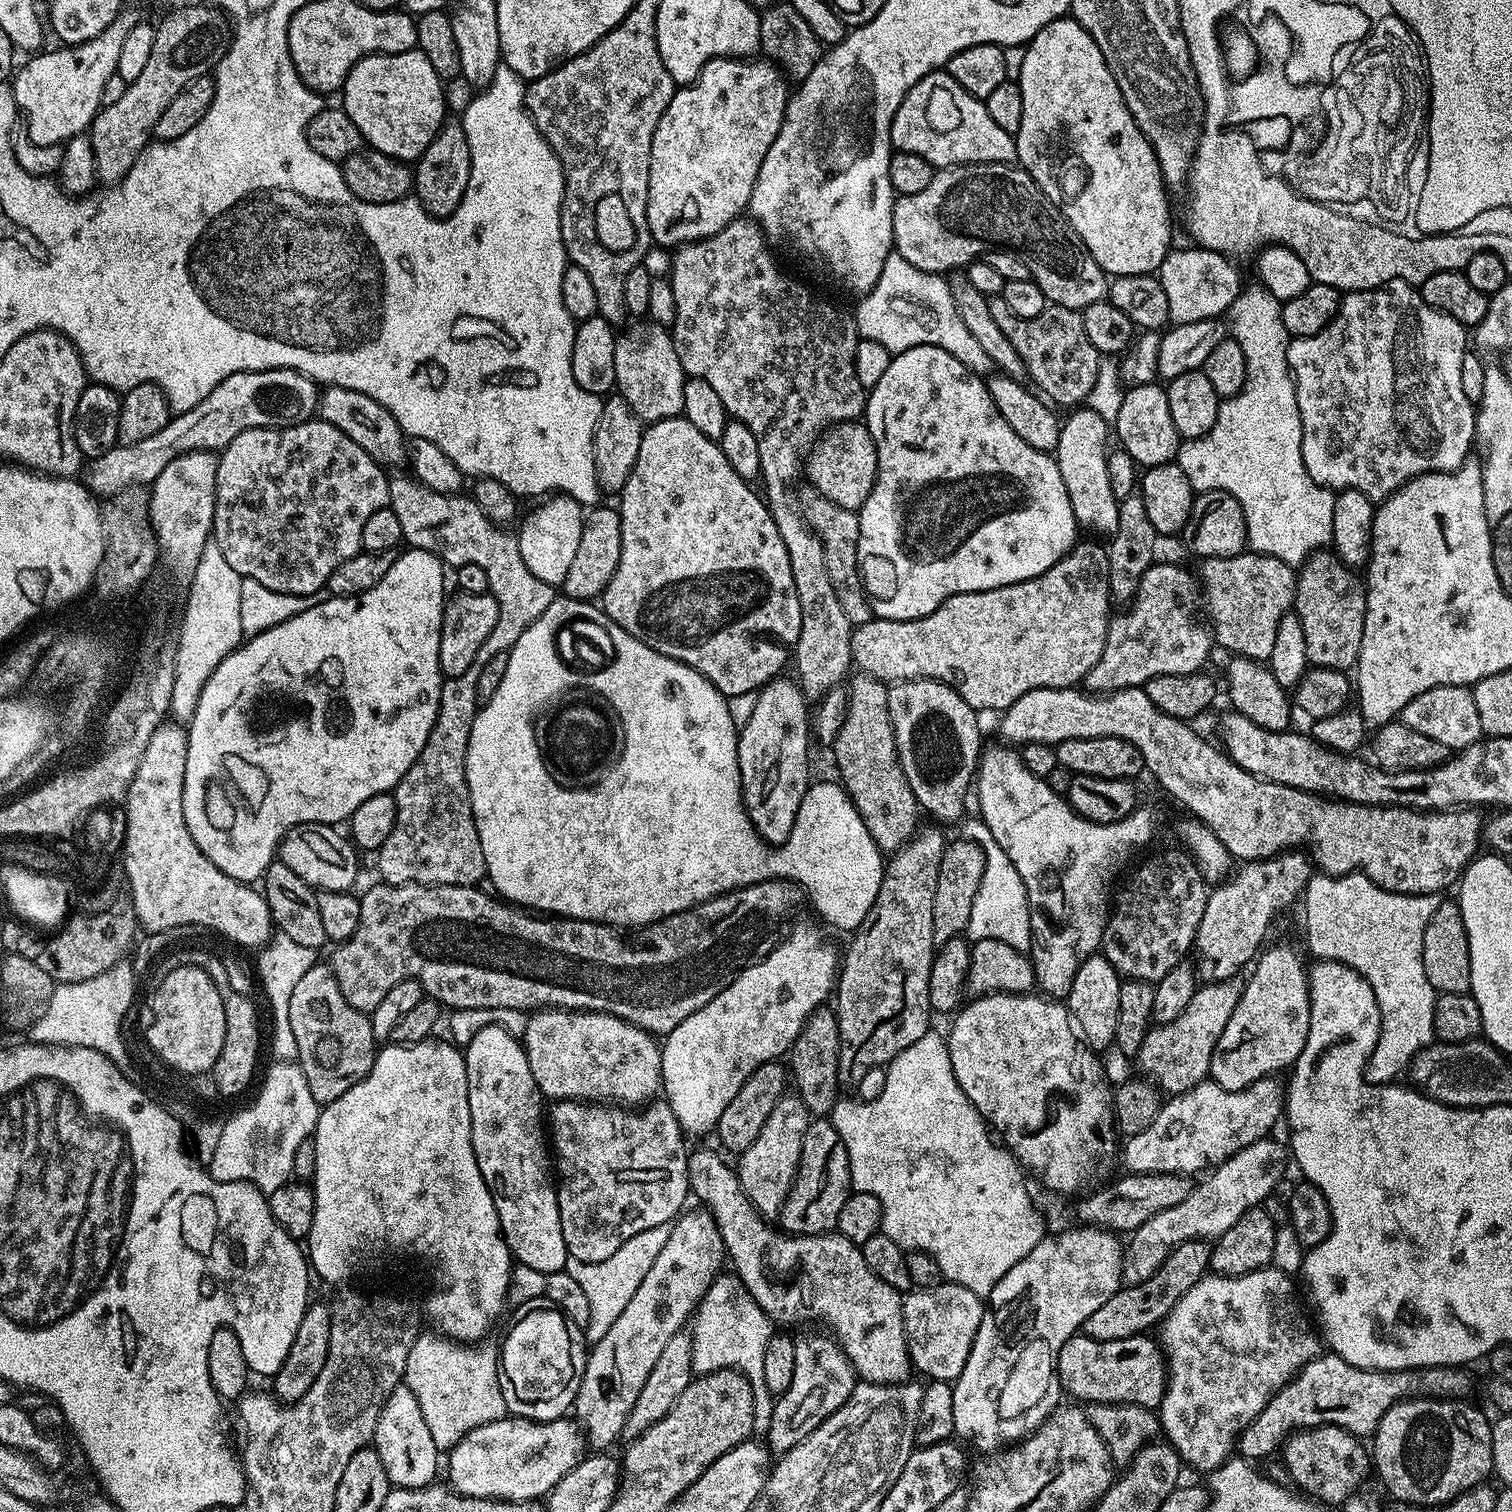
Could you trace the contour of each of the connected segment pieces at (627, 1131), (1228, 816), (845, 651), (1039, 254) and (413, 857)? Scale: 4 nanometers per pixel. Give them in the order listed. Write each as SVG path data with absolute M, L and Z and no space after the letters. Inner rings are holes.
M557 1100L550 1108L550 1144L554 1149L554 1168L558 1173L558 1183L556 1185L556 1197L558 1198L558 1214L562 1218L562 1236L566 1238L566 1248L569 1257L578 1262L602 1262L622 1246L634 1234L642 1234L642 1230L650 1230L650 1226L662 1226L672 1224L673 1221L685 1211L684 1203L690 1200L690 1189L688 1186L688 1153L689 1145L684 1145L686 1133L680 1127L678 1118L674 1110L666 1102L653 1102L641 1107L640 1112L635 1116L635 1111L624 1106L601 1106L596 1102L577 1102L574 1100ZM656 1208L656 1216L644 1216L647 1212L652 1212Z
M1076 686L1071 688L1039 688L1038 690L1030 690L1026 694L1022 694L1022 698L1018 698L1018 702L1014 702L1010 707L1003 709L1001 716L1004 717L1000 720L1000 732L1008 739L1005 741L1012 746L1023 746L1025 744L1050 744L1055 746L1067 740L1081 740L1082 738L1115 738L1116 740L1130 742L1130 746L1136 748L1138 754L1144 760L1146 772L1149 772L1188 811L1188 814L1191 814L1197 821L1209 827L1214 832L1215 837L1218 838L1218 841L1222 842L1222 846L1229 851L1233 861L1236 862L1266 860L1281 852L1303 849L1305 847L1303 844L1308 844L1309 849L1307 848L1307 851L1310 853L1310 859L1321 873L1330 876L1345 876L1348 872L1362 872L1365 876L1370 877L1379 888L1384 888L1387 892L1401 892L1407 896L1435 896L1443 893L1443 888L1448 888L1451 884L1453 887L1459 881L1461 872L1467 868L1471 860L1476 859L1482 848L1482 819L1480 820L1479 816L1481 813L1476 810L1417 812L1415 808L1385 808L1383 806L1369 806L1367 804L1326 802L1323 795L1314 792L1303 792L1297 788L1282 786L1269 780L1262 780L1259 776L1255 776L1239 768L1228 757L1227 752L1217 747L1215 743L1212 745L1206 737L1199 736L1192 729L1193 725L1191 723L1174 718L1170 714L1162 714L1162 710L1158 710L1158 706L1154 706L1150 702L1150 698L1144 693L1143 687L1127 688L1126 690L1109 692L1107 694L1093 694L1087 690L1081 690Z
M741 218L730 222L710 238L675 249L670 279L676 318L670 331L678 362L682 362L685 373L702 378L702 382L710 382L710 386L722 398L722 406L726 406L729 417L750 426L750 434L758 438L760 475L768 512L774 518L782 540L786 542L794 584L802 606L802 630L794 649L795 675L805 697L820 698L839 689L849 675L848 668L853 667L854 625L842 611L838 594L834 594L830 574L826 574L826 554L822 550L822 542L804 517L798 496L796 500L792 493L792 480L799 476L801 479L808 453L829 428L845 424L848 420L859 421L865 415L866 389L858 382L858 374L854 374L854 350L858 339L855 315L851 311L843 312L838 305L820 296L812 296L811 290L802 281L787 276L776 265L768 247L770 241L764 235L764 229L751 218Z
M954 164L950 168L941 168L936 171L934 178L930 178L930 186L923 188L919 194L897 196L892 221L894 222L894 238L892 239L892 243L894 245L895 255L906 258L912 266L918 266L918 270L922 270L923 272L948 274L953 270L963 269L977 258L987 257L989 252L1005 251L1014 254L1018 258L1022 258L1022 262L1026 262L1026 266L1030 266L1032 279L1036 281L1037 286L1042 290L1042 294L1052 304L1057 304L1063 308L1082 310L1094 302L1105 299L1108 295L1108 286L1110 283L1108 273L1103 272L1098 266L1098 262L1094 262L1090 250L1086 250L1082 238L1078 238L1078 234L1072 229L1070 222L1060 212L1058 205L1050 202L1050 198L1046 198L1046 194L1042 189L1019 166L1010 164Z
M400 474L388 478L388 507L398 514L403 543L408 548L435 552L445 565L453 569L463 564L482 566L482 570L486 570L486 579L490 581L488 591L498 602L498 622L494 622L494 630L490 630L486 642L482 642L482 650L474 654L474 662L470 662L466 674L445 679L434 730L430 730L430 738L426 738L426 746L422 746L422 754L418 754L414 766L406 770L394 789L394 830L390 830L390 838L386 838L375 859L380 867L379 879L386 884L476 886L481 883L480 879L485 879L486 873L482 842L478 842L466 782L466 750L478 711L478 674L482 674L482 666L496 655L511 652L514 642L530 630L546 606L557 599L558 592L530 572L522 560L517 537L501 525L492 523L471 495L438 494L411 475L396 475Z

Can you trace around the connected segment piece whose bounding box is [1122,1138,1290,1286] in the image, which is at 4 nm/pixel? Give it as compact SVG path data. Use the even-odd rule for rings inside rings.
M1265 1138L1238 1150L1229 1160L1223 1160L1215 1165L1209 1180L1197 1183L1190 1195L1178 1202L1170 1210L1162 1210L1162 1214L1154 1214L1150 1222L1131 1233L1129 1244L1126 1244L1126 1255L1122 1269L1122 1280L1125 1285L1140 1284L1149 1280L1153 1274L1165 1263L1168 1248L1169 1252L1177 1246L1193 1240L1215 1241L1242 1214L1251 1208L1259 1208L1264 1201L1273 1195L1278 1182L1285 1179L1284 1167L1290 1164L1290 1152L1273 1138Z

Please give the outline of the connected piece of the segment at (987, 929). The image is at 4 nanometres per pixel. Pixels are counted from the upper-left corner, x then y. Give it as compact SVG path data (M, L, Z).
M979 818L963 821L963 839L973 840L984 852L984 873L978 886L978 894L974 894L974 907L970 909L970 922L966 929L969 941L975 942L994 938L998 942L1006 942L1006 946L1014 946L1014 950L1027 953L1032 946L1032 931L1030 930L1030 910L1028 904L1022 904L1021 886L1016 886L1019 878L1018 870L1010 858L1006 858L1006 850L994 842L994 834Z

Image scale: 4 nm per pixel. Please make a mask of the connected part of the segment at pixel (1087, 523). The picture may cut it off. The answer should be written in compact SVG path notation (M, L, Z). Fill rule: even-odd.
M1087 406L1071 412L1073 413L1061 423L1058 446L1054 453L1056 464L1070 497L1077 525L1083 531L1086 529L1104 536L1102 538L1111 538L1118 530L1120 502L1114 498L1110 485L1106 446L1108 436L1110 440L1110 424L1097 411Z

